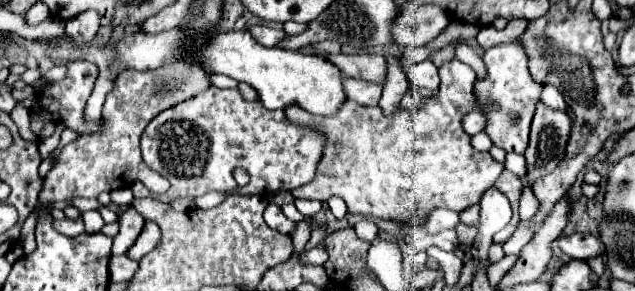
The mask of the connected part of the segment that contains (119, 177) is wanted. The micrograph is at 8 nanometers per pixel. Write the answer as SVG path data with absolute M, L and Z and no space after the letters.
M179 62L175 66L165 66L153 72L123 72L103 104L105 130L99 134L79 136L63 148L59 162L51 168L43 182L39 202L47 204L59 200L73 200L79 196L97 198L101 192L119 190L131 186L137 180L141 180L155 194L169 190L169 180L143 164L139 152L139 136L159 112L209 88L207 78L207 72L197 70L197 66L189 62Z

